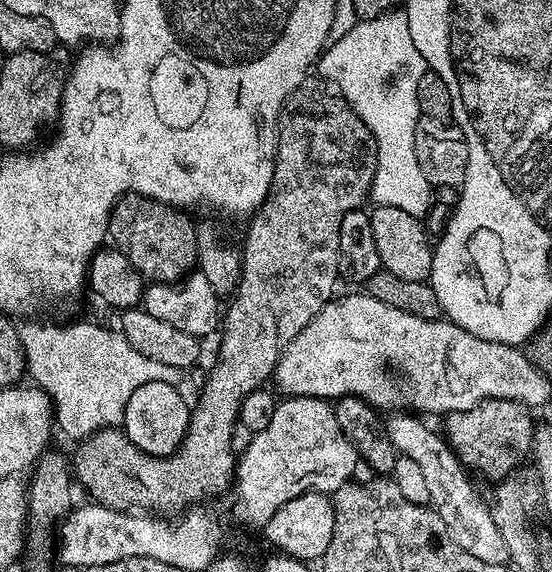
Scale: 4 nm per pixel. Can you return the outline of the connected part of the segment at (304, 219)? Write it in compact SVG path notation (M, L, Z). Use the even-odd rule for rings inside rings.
M307 77L302 80L295 91L282 100L282 112L278 118L278 148L274 154L274 172L272 173L272 185L270 191L266 195L266 199L258 206L252 218L249 220L250 228L246 231L246 244L241 244L240 254L242 256L242 274L236 280L236 290L233 292L232 298L229 300L230 308L225 308L224 318L220 323L220 336L222 335L222 344L218 347L218 360L214 363L214 368L210 371L210 376L206 379L206 384L202 387L202 392L198 395L198 404L193 404L190 412L190 424L186 430L184 441L171 455L149 455L144 453L144 449L140 449L136 445L132 445L132 441L126 436L125 431L118 427L105 427L96 433L92 433L87 439L81 440L77 444L78 447L72 451L72 475L78 483L87 491L89 498L95 503L99 503L101 507L111 507L117 511L134 511L141 509L146 513L170 513L166 511L174 511L173 513L181 513L191 505L197 504L199 501L206 501L209 495L218 495L221 491L229 492L234 482L234 468L236 466L236 447L234 451L234 423L239 422L238 404L242 403L244 397L248 393L259 390L263 386L262 383L271 378L274 374L274 366L277 365L278 359L282 356L282 351L292 341L292 337L296 337L296 333L300 333L300 329L304 329L304 325L308 325L308 321L312 321L312 317L316 317L316 313L320 313L320 309L324 309L324 305L329 299L335 298L336 290L334 286L340 283L338 274L338 250L340 249L340 221L344 221L344 213L359 210L363 206L362 202L367 202L370 194L370 186L374 180L376 173L376 165L378 164L378 154L376 153L376 145L372 133L368 129L368 125L364 125L364 121L360 121L360 117L350 108L348 101L338 92L338 88L332 86L327 79L321 77Z

